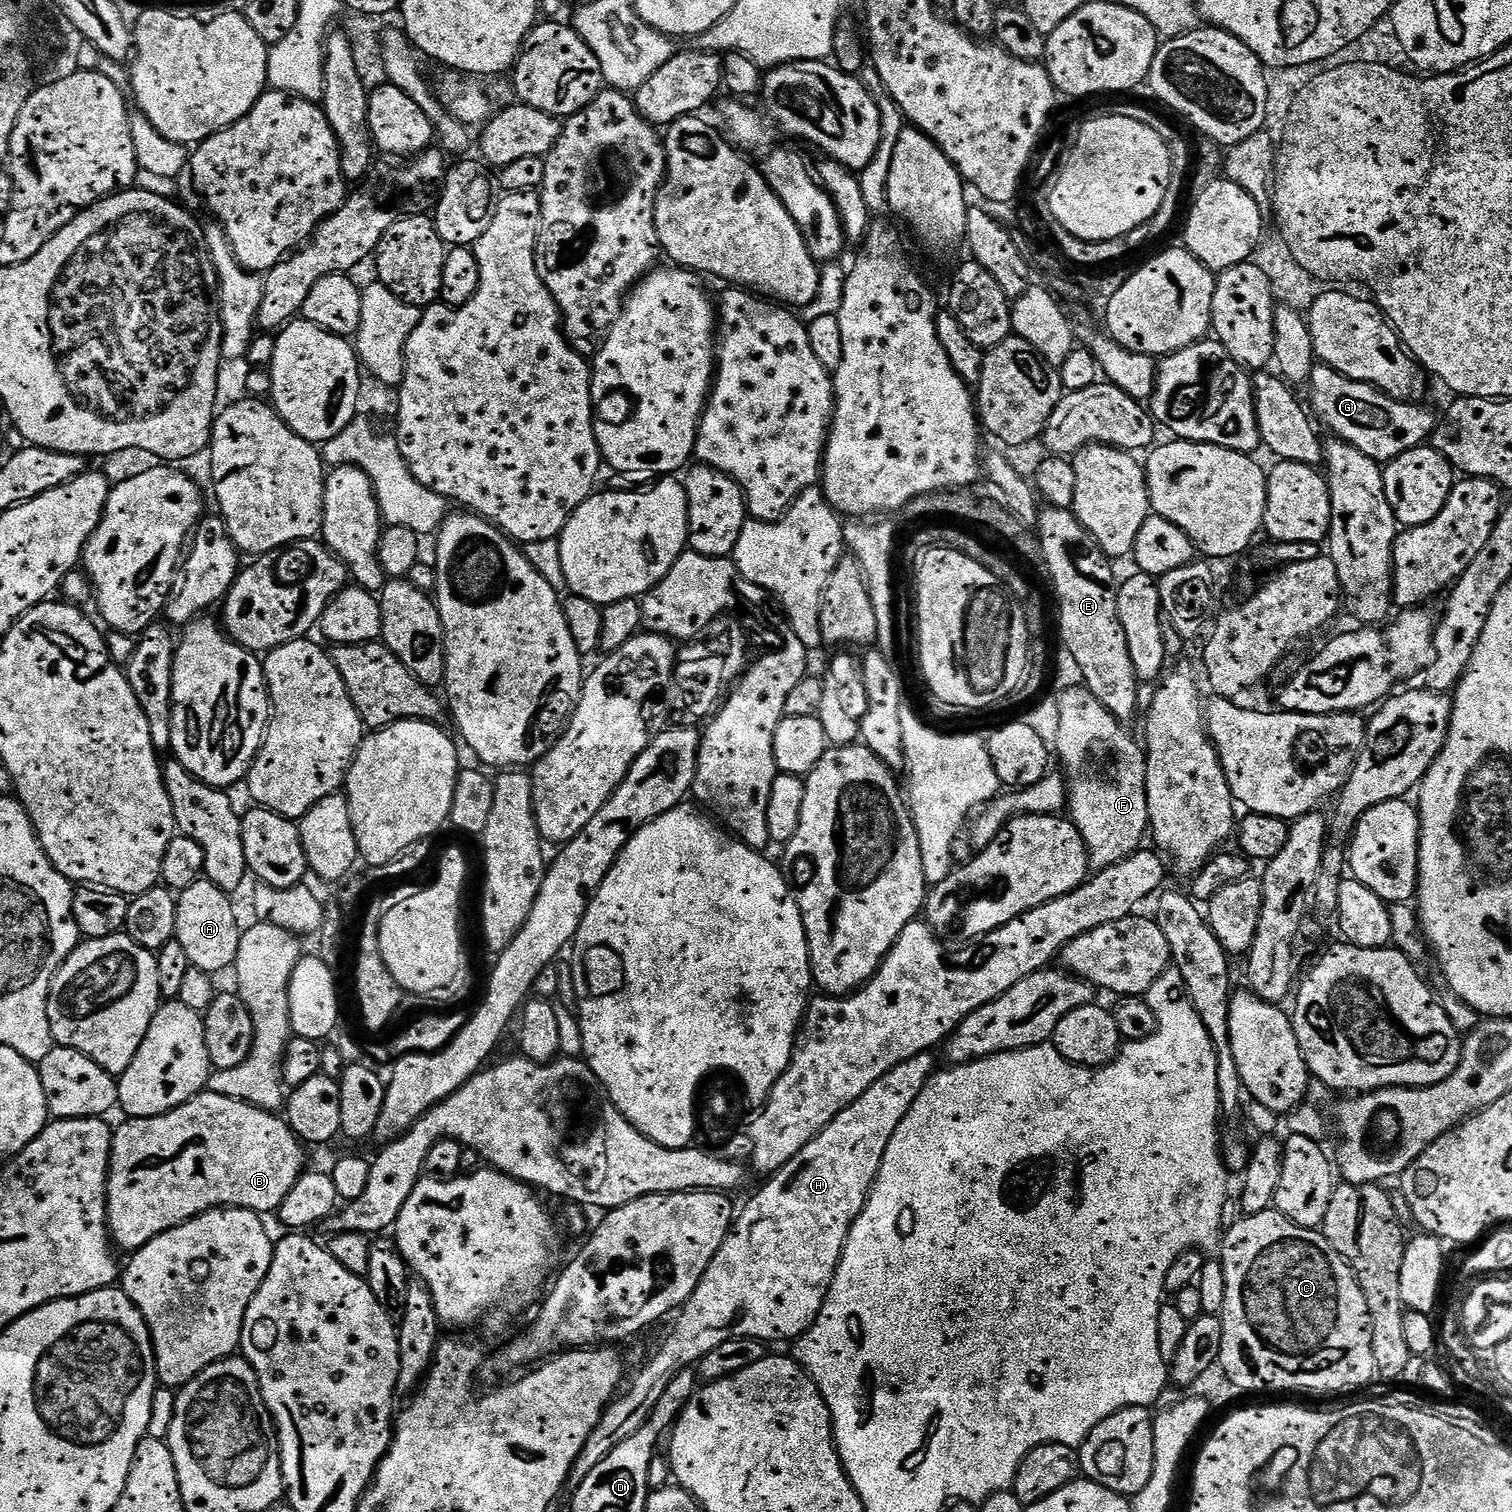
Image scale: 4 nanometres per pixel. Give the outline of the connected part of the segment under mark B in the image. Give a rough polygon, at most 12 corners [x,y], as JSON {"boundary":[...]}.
{"boundary":[[205,1090],[112,1133],[106,1227],[131,1254],[215,1208],[275,1213],[305,1145]]}

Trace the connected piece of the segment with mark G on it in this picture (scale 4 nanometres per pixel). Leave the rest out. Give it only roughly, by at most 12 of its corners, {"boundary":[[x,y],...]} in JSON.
{"boundary":[[1313,369],[1310,408],[1379,462],[1431,437],[1419,403]]}

